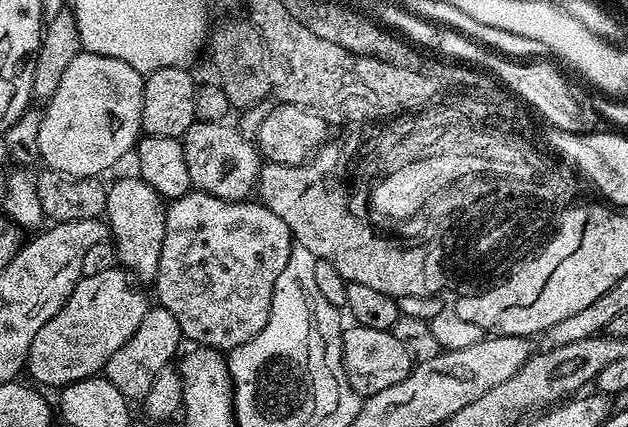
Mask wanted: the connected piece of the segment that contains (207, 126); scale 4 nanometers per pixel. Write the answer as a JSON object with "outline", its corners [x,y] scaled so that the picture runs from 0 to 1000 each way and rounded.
{"outline":[[[312,281],[290,319],[295,384],[301,389],[306,443],[354,468],[395,466],[408,447],[416,391],[416,358],[401,330],[389,323],[379,297],[361,286]]]}

